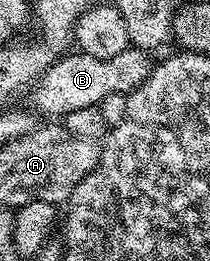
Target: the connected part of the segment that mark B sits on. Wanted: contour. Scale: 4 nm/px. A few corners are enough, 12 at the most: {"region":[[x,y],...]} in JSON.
{"region":[[132,47],[112,59],[60,57],[29,90],[49,119],[126,95],[155,64]]}

